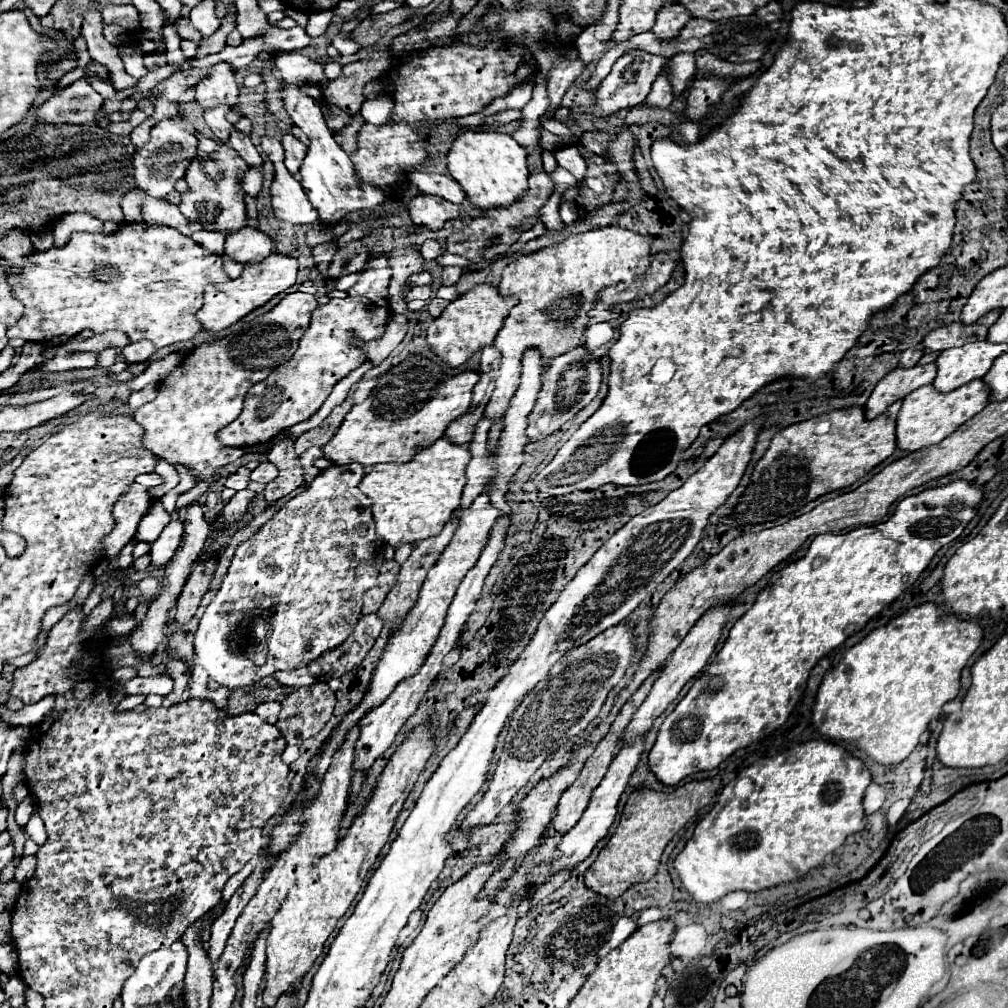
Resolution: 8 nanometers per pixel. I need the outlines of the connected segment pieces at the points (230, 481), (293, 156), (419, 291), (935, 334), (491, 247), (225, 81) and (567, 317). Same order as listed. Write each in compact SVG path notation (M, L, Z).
M231 474L231 476L225 480L225 488L231 488L231 490L239 492L239 490L247 488L247 480L249 480L249 478L245 478L245 476L239 476L239 474Z
M281 132L281 144L285 148L285 166L293 176L297 176L299 164L307 154L307 146L301 140L297 140L291 132Z
M415 286L408 292L405 300L428 300L432 297L432 288L430 286Z
M991 310L991 314L985 314L983 318L979 318L979 322L973 322L971 326L963 326L963 322L953 322L949 326L935 328L925 336L923 346L927 346L927 352L943 352L953 346L965 346L969 342L985 340L991 324L999 318L999 314L1001 310Z
M545 172L531 174L527 194L523 194L523 198L519 198L519 202L513 202L511 206L503 206L499 210L485 210L481 216L469 218L461 232L453 232L447 238L445 248L451 254L467 258L471 264L483 264L483 262L489 262L489 260L505 254L519 240L521 232L529 230L539 220L539 208L545 204L551 190L553 190L553 182L549 180L549 176Z
M219 62L209 66L207 78L195 84L195 98L205 110L217 106L219 102L233 106L237 104L237 96L239 86L235 82L235 68L231 66L231 62Z
M619 224L603 226L591 232L569 234L557 244L541 250L515 256L505 268L499 284L503 296L515 294L519 304L509 312L503 328L497 332L495 348L503 354L497 388L485 408L485 414L499 418L507 408L511 396L519 386L521 354L525 348L539 348L545 358L555 358L579 344L585 330L585 322L577 324L577 318L585 318L593 308L597 292L603 286L617 282L631 282L645 272L651 262L651 244L645 236L621 228Z

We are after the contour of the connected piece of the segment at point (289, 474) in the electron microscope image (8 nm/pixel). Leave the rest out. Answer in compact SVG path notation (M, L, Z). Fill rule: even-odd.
M289 436L277 438L271 444L267 458L279 470L279 476L275 480L271 480L263 490L263 496L269 504L269 502L275 502L277 498L287 496L297 486L301 486L303 484L303 470L299 464L299 456L293 450L293 440Z

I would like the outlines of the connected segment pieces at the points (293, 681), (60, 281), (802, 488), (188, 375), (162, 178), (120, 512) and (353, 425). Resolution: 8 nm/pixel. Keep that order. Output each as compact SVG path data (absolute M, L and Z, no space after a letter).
M305 666L295 670L283 670L283 672L279 670L273 676L279 684L285 684L285 686L311 686L317 682L317 678L313 678Z
M127 224L109 236L75 232L61 250L51 248L35 252L33 264L33 268L23 268L23 282L13 286L15 296L25 304L25 312L19 322L7 330L7 338L23 338L45 344L67 342L85 328L95 334L123 330L129 334L131 342L145 338L157 348L191 340L201 330L199 320L195 320L197 310L203 306L201 294L207 286L229 280L223 272L221 256L195 244L179 230L159 224Z
M897 400L873 420L865 416L861 406L851 406L783 428L773 436L769 450L757 462L751 482L735 508L735 518L725 518L723 522L743 526L775 520L793 514L817 496L851 486L895 452L895 422L901 404L903 400Z
M301 292L285 294L283 300L275 308L271 308L265 314L255 316L253 326L249 330L245 330L237 336L223 336L213 342L205 342L205 344L197 346L191 354L187 354L183 358L183 362L165 380L161 380L157 398L143 404L133 414L135 422L143 428L143 446L169 464L183 464L185 468L197 472L195 478L203 478L207 482L217 474L217 470L221 466L231 464L239 456L243 456L245 454L243 448L225 448L217 440L215 432L219 428L227 426L229 422L233 422L241 414L243 398L255 382L265 380L273 368L281 366L295 354L299 338L305 334L309 320L311 320L311 312L315 308L317 308L317 300L311 294L301 294Z
M183 112L157 122L151 128L149 142L143 148L139 148L133 156L135 186L149 196L165 196L165 194L173 192L175 180L185 174L189 162L197 154L199 138L195 136L195 132L197 132L197 128L191 124L191 120Z
M131 484L127 494L123 494L115 506L113 506L113 518L115 518L115 528L107 538L103 538L103 558L111 560L113 556L119 554L119 550L133 540L135 530L143 514L151 508L153 498L145 486Z
M411 354L379 378L365 402L355 404L347 412L335 436L323 446L323 454L335 464L409 462L417 446L427 446L441 438L447 424L469 410L477 380L477 370L447 374L435 356Z

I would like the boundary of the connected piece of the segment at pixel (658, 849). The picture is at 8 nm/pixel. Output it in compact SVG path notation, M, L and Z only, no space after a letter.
M715 778L691 780L673 792L661 792L651 788L633 790L627 798L621 820L611 840L607 842L605 848L599 850L597 860L585 872L585 884L597 894L617 898L635 882L647 882L657 872L659 858L667 842L673 838L673 834L681 826L685 826L699 808L707 806L709 800L717 794L717 790L719 786L715 784Z

